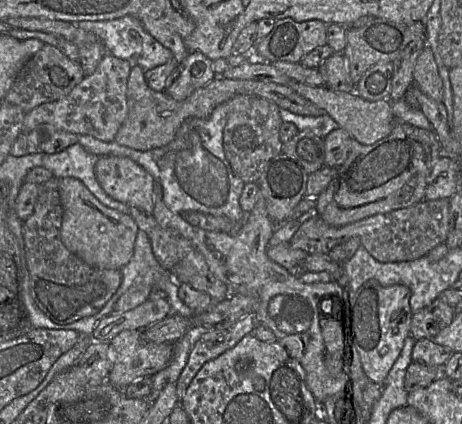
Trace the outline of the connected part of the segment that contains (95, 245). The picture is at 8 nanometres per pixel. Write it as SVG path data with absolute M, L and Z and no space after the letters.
M58 179L63 207L61 240L65 247L87 264L102 269L121 269L132 258L138 226L129 213L103 205L78 179Z

